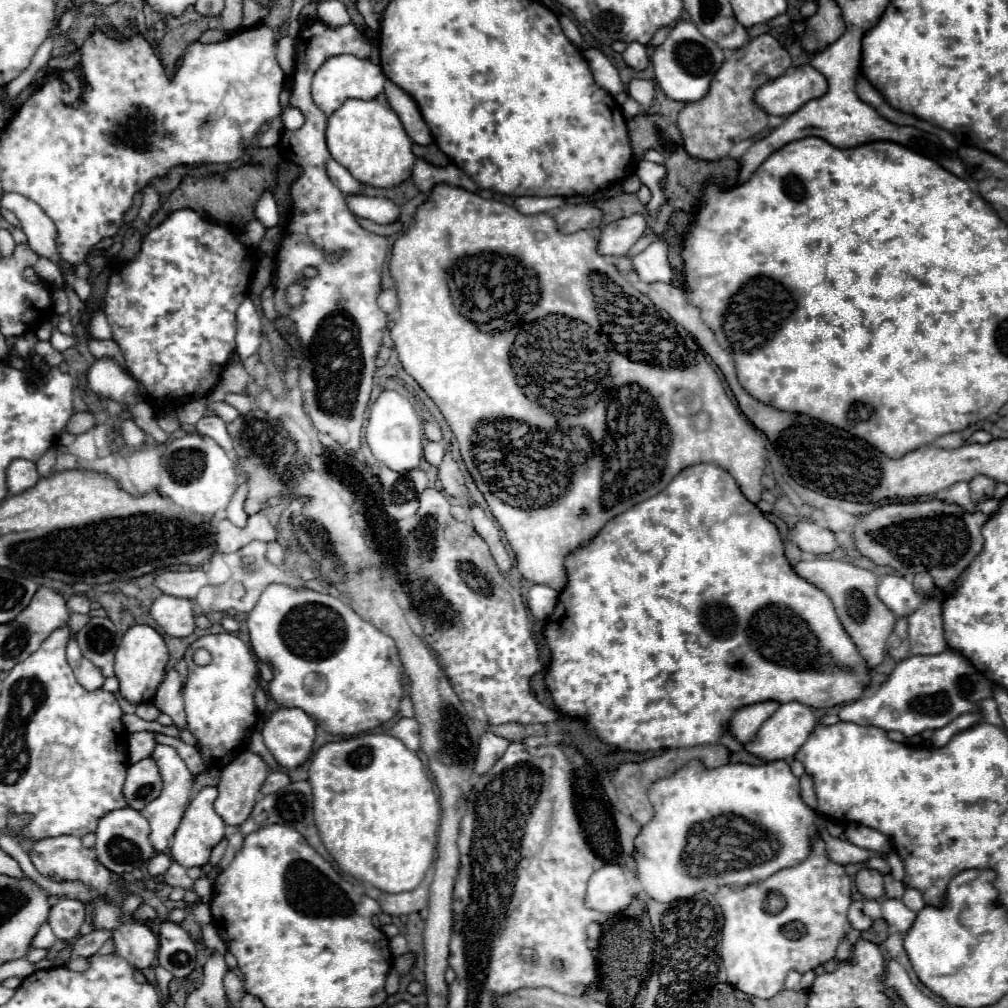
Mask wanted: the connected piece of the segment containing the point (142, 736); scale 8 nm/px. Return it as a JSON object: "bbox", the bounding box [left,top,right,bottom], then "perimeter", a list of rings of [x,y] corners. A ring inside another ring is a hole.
{"bbox":[128,731,156,763],"perimeter":[[[152,731],[130,733],[130,739],[128,739],[130,763],[138,763],[140,759],[150,757],[154,747],[156,747],[156,733],[152,733]]]}

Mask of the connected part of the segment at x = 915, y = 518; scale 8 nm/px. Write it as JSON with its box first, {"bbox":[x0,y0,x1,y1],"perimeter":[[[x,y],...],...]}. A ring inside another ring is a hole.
{"bbox":[852,497,990,593],"perimeter":[[[934,497],[914,503],[888,503],[856,519],[852,539],[864,557],[872,559],[876,565],[892,567],[902,577],[928,571],[938,589],[952,593],[960,575],[984,547],[982,525],[990,515],[982,511],[964,513],[960,505]]]}

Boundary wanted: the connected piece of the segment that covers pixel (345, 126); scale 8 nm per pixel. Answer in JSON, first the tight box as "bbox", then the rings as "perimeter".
{"bbox":[326,99,414,187],"perimeter":[[[348,99],[328,117],[326,143],[330,155],[344,165],[354,179],[372,187],[396,187],[410,179],[414,167],[412,141],[398,115],[388,105],[376,101]]]}

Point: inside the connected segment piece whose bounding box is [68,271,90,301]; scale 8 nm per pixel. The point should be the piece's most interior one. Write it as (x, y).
(81, 287)

